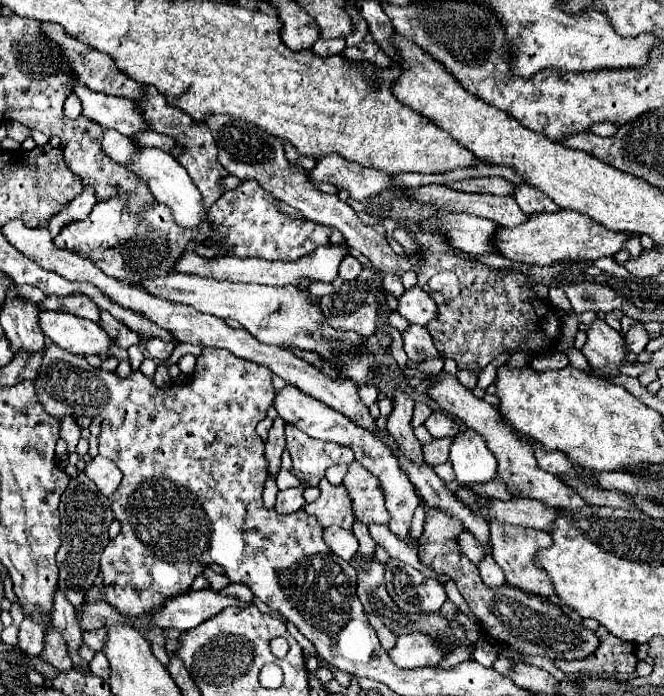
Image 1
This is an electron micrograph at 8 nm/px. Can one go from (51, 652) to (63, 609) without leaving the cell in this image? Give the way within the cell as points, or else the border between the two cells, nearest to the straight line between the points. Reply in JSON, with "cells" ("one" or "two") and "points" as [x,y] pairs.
{"cells":"two","points":[[50,627],[59,628],[60,631],[63,631],[63,636],[66,637],[68,647],[70,648],[70,654],[74,667]]}

